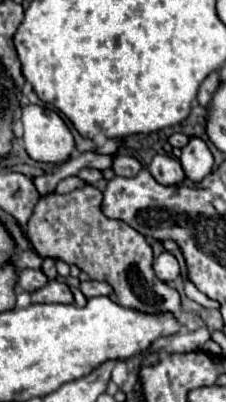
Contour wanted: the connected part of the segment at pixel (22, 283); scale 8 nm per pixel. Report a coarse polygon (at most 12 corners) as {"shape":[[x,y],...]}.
{"shape":[[22,270],[18,286],[34,292],[48,282],[42,270]]}

